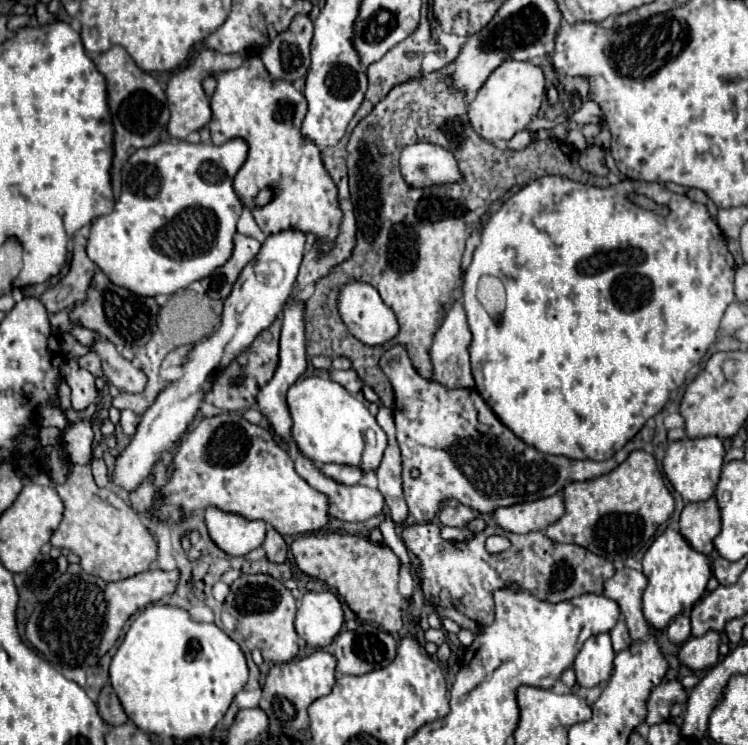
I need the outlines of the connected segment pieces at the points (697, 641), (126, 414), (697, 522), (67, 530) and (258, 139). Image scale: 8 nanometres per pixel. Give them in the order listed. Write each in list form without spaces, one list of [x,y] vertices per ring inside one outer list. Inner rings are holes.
[[[710,630],[704,636],[688,638],[678,652],[678,658],[684,666],[690,670],[706,670],[718,662],[718,646],[720,646],[720,634]]]
[[[122,410],[120,412],[120,426],[122,426],[122,430],[124,430],[124,434],[128,434],[128,436],[132,436],[134,432],[136,432],[136,422],[138,422],[138,416],[134,416],[134,412],[132,410]]]
[[[714,498],[698,504],[688,504],[680,516],[680,534],[696,552],[710,556],[714,552],[712,540],[720,532],[720,510]]]
[[[72,466],[68,480],[58,486],[64,502],[64,514],[58,530],[50,538],[50,546],[66,548],[80,558],[84,572],[100,576],[106,582],[118,582],[146,572],[158,556],[158,548],[150,532],[140,524],[136,512],[124,504],[114,492],[96,486],[90,466]]]
[[[252,54],[240,68],[236,70],[224,70],[216,74],[216,90],[210,98],[210,108],[212,108],[212,120],[208,122],[212,142],[214,144],[224,144],[232,138],[242,138],[248,144],[248,158],[242,166],[242,170],[234,178],[234,188],[240,194],[242,202],[252,210],[252,216],[256,218],[256,224],[260,226],[262,232],[274,234],[282,232],[288,228],[296,228],[302,232],[312,232],[324,240],[324,250],[332,246],[332,240],[336,238],[338,224],[342,220],[342,212],[338,206],[338,192],[328,176],[318,148],[300,136],[300,124],[306,114],[306,100],[304,94],[298,92],[288,80],[276,80],[268,74],[264,68],[262,60],[258,54]],[[260,188],[274,188],[274,200],[266,204],[264,208],[254,208],[254,196]]]

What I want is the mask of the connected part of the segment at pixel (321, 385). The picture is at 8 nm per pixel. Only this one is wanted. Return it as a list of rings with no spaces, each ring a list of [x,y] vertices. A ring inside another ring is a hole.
[[[310,376],[300,378],[288,390],[288,410],[292,418],[292,440],[296,442],[298,450],[312,460],[314,464],[346,464],[346,466],[360,466],[364,454],[364,434],[366,430],[374,430],[378,434],[378,446],[384,450],[386,434],[378,426],[376,418],[368,412],[366,404],[354,398],[346,388],[332,382],[324,376]]]

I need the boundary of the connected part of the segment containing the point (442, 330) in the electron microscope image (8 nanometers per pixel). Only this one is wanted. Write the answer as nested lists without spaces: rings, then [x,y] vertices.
[[[454,302],[450,312],[446,314],[442,326],[438,328],[432,348],[430,348],[430,358],[434,364],[434,378],[436,382],[448,386],[448,388],[474,388],[474,378],[470,374],[470,356],[468,356],[468,344],[470,344],[470,330],[466,324],[466,312],[460,302]]]

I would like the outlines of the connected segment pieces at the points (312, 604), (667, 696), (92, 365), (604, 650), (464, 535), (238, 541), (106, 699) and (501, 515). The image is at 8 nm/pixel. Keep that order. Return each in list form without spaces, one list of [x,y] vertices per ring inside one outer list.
[[[306,592],[296,612],[294,628],[308,648],[318,650],[334,640],[334,636],[342,628],[342,622],[344,622],[344,612],[336,594]]]
[[[678,680],[662,682],[656,688],[652,688],[650,698],[646,702],[646,710],[648,710],[646,724],[654,726],[660,722],[666,722],[674,702],[680,702],[680,704],[686,702],[686,690],[682,688],[682,684]]]
[[[88,352],[86,356],[82,356],[82,358],[78,358],[78,364],[82,366],[82,368],[86,368],[90,374],[94,374],[94,376],[104,376],[102,374],[102,368],[100,368],[100,358],[98,358],[98,354],[94,354],[94,352]]]
[[[596,634],[588,638],[574,660],[576,682],[582,688],[594,688],[606,684],[612,674],[612,660],[616,652],[610,642],[610,634]]]
[[[443,526],[440,535],[445,540],[454,541],[465,541],[470,540],[474,537],[474,534],[471,531],[469,531],[466,527],[458,528]]]
[[[208,508],[204,516],[212,542],[228,556],[246,556],[264,542],[266,524],[262,520],[246,520],[218,508]]]
[[[104,686],[102,692],[100,692],[100,698],[98,698],[98,712],[102,716],[102,720],[110,726],[116,726],[116,724],[124,724],[128,720],[128,716],[124,714],[122,706],[120,706],[120,700],[118,696],[114,694],[112,686]]]
[[[560,494],[542,498],[536,502],[516,504],[510,508],[498,508],[494,520],[500,528],[516,534],[528,534],[536,530],[546,530],[564,514],[564,500]]]

